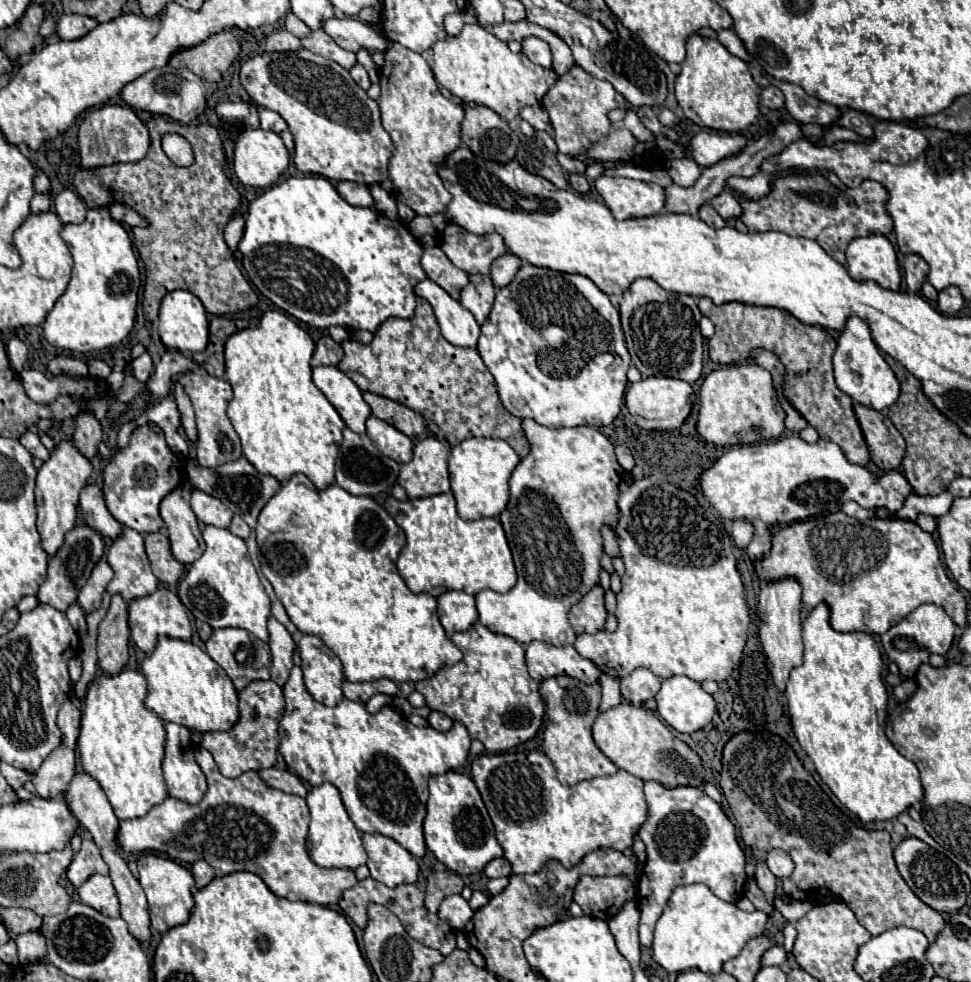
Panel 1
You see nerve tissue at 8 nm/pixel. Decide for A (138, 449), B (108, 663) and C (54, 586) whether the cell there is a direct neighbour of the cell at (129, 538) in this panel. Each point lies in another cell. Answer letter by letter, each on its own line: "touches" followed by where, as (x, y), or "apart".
A: touches (132, 529)
B: touches (120, 596)
C: touches (105, 549)

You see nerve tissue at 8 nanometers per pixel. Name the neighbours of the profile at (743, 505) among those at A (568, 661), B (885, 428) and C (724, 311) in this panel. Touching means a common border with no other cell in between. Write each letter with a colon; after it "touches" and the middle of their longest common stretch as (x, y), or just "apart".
A: apart
B: touches (890, 470)
C: touches (842, 451)

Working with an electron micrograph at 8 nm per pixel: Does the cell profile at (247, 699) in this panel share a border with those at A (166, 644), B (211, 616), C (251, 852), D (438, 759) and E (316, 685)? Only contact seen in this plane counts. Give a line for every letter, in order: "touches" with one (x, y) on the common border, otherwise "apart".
A: touches (233, 724)
B: apart
C: touches (218, 766)
D: touches (279, 720)
E: apart

